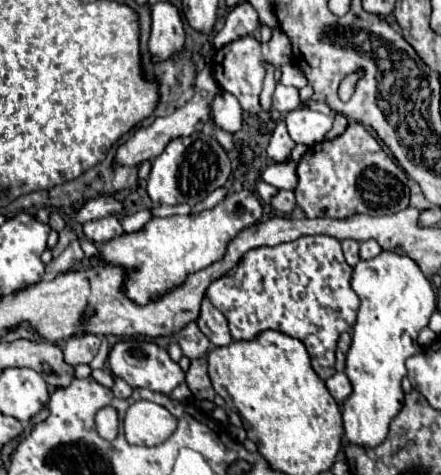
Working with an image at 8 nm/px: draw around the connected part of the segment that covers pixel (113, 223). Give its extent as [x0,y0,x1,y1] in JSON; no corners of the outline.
[84,216,124,244]

